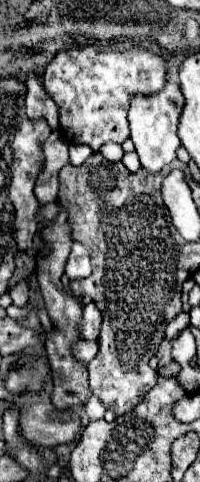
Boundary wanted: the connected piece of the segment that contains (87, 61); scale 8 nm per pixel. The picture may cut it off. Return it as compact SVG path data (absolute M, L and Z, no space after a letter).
M72 46L66 52L60 52L44 70L44 88L60 106L60 128L64 138L70 144L88 144L94 152L100 150L106 142L122 144L128 138L128 106L132 94L154 94L166 82L166 60L150 50L132 50L132 52L98 52L92 46L76 48Z

